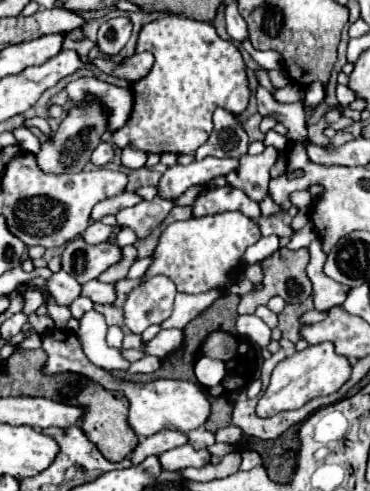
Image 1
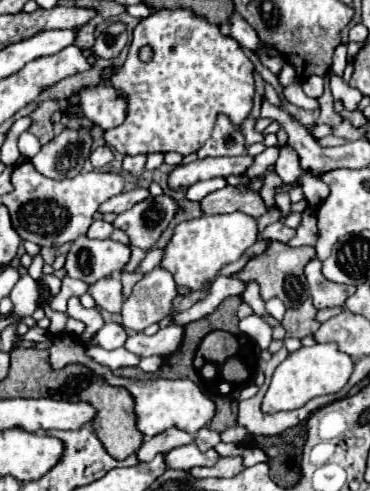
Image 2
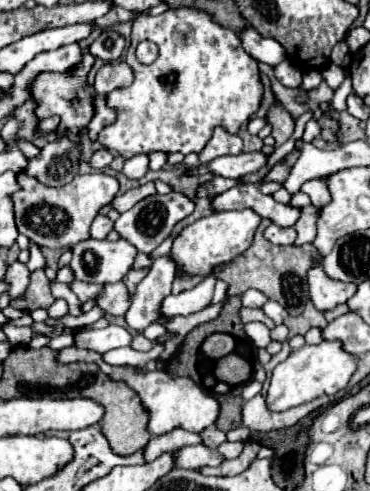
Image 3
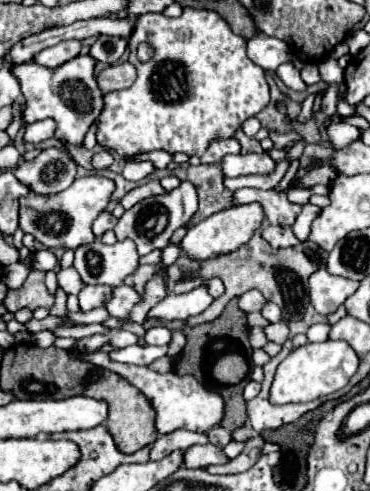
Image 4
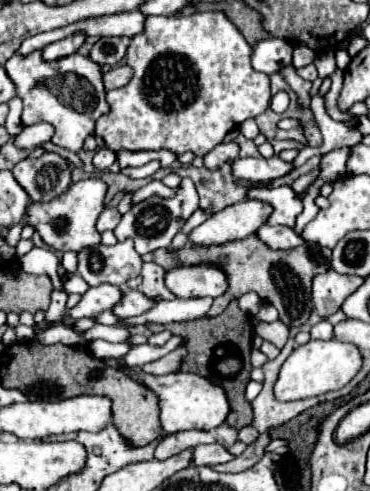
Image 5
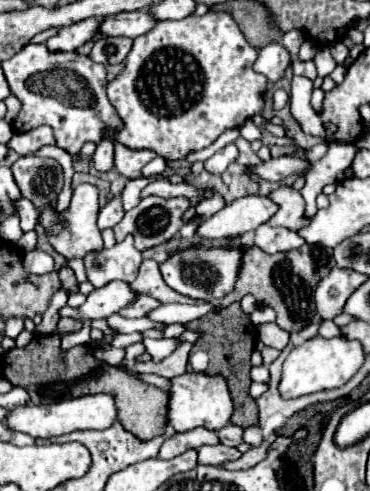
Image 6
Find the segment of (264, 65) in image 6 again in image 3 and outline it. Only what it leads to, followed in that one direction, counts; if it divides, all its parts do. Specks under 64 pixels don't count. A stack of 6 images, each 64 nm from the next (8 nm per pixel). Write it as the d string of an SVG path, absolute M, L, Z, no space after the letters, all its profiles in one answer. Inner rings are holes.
M246 28L242 34L242 46L244 50L256 60L256 62L262 62L262 64L268 64L268 66L278 66L286 56L284 56L284 46L278 42L278 40L272 40L272 38L264 38L260 36L254 28Z

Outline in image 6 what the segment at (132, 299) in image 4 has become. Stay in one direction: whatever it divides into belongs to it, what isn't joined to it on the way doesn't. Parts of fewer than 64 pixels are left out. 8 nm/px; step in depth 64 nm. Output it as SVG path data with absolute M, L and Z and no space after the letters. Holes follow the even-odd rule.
M140 294L132 306L120 310L120 316L124 316L124 318L142 318L142 316L146 316L148 312L156 310L158 306L162 306L160 300L156 300L156 298L148 296L148 294Z

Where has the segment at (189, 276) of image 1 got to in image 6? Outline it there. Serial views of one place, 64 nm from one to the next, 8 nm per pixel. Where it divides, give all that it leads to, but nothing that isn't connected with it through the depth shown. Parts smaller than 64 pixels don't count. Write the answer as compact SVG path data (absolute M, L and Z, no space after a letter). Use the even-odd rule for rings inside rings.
M248 194L204 220L198 228L198 234L208 240L234 238L268 222L274 216L276 208L278 204L274 204L268 196Z

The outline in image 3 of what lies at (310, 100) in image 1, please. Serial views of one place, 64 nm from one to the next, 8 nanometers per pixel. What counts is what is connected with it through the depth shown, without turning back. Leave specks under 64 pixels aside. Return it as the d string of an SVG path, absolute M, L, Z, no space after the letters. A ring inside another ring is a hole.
M312 70L312 72L304 72L304 80L302 80L302 90L312 90L322 82L322 74L320 70Z

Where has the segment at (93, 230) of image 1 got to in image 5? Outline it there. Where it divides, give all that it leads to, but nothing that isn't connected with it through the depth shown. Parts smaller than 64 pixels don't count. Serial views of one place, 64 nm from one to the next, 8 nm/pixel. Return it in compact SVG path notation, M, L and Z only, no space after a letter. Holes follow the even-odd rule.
M106 206L106 208L102 210L102 214L98 216L98 224L96 224L98 232L104 232L104 230L114 230L114 228L118 226L120 218L122 218L122 214L118 212L118 208L110 208L110 206Z

